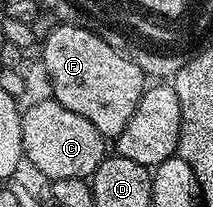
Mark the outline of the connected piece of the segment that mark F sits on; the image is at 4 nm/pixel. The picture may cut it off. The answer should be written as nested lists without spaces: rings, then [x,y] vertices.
[[[60,22],[41,41],[43,48],[43,68],[47,71],[47,80],[51,83],[50,95],[61,106],[73,110],[73,114],[81,114],[81,118],[89,118],[93,126],[105,138],[114,138],[125,130],[129,118],[133,118],[133,110],[137,110],[137,102],[145,91],[145,75],[135,65],[130,55],[119,53],[109,46],[102,35],[90,32],[79,24]]]

